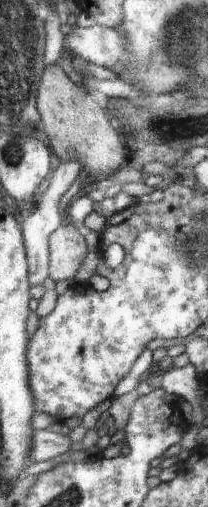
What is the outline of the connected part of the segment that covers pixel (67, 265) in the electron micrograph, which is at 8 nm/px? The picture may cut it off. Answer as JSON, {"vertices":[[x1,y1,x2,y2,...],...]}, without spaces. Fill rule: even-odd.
{"vertices":[[74,223,68,224,68,226,62,226,58,228,58,231,55,234,52,234,52,239,50,240,51,246,51,278,56,282,60,282,63,280,73,279,78,272,80,272,80,268,82,268,82,264,84,264,84,260,86,260,86,256,91,252,88,250,88,242,86,242,86,238,82,236,82,232,80,232,79,227]]}

